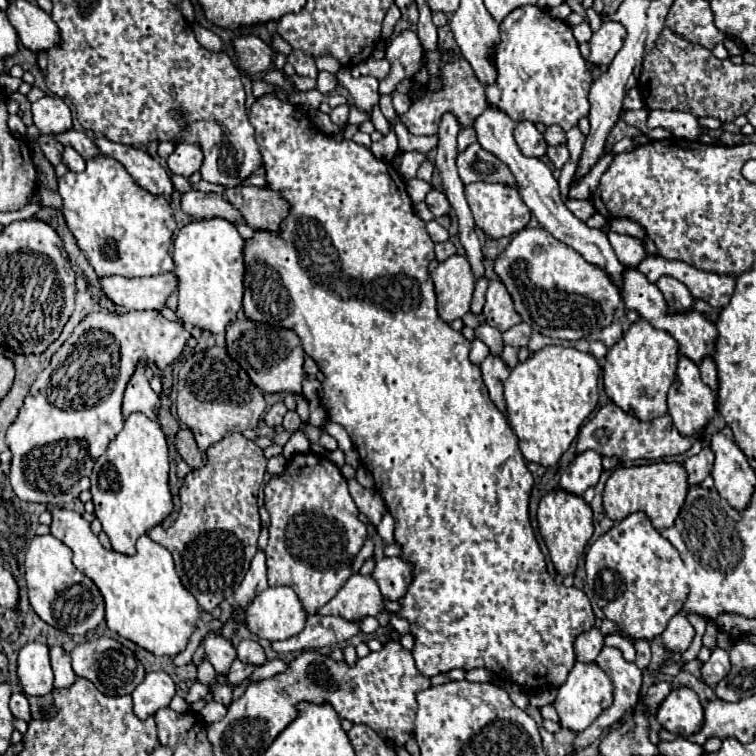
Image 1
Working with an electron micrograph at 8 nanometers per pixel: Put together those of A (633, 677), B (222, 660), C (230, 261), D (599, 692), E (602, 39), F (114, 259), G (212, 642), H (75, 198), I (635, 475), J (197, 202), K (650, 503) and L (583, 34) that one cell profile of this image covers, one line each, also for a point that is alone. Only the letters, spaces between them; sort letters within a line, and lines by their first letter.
A
B G
C
D
E
F H
I K
J
L

